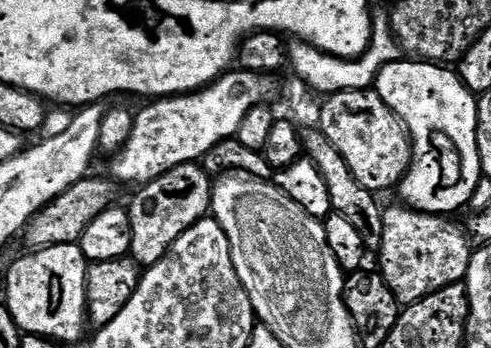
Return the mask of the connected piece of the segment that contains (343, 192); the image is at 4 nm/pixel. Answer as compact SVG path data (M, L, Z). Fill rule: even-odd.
M321 128L306 130L302 136L305 157L308 157L320 168L320 176L324 176L324 184L328 184L328 196L330 197L330 208L333 213L345 216L353 226L360 232L364 240L367 251L381 251L384 240L384 209L383 203L378 203L379 195L375 191L364 188L356 176L352 176L352 168L348 168L348 163L344 161L344 156L340 156L340 151L324 136Z

